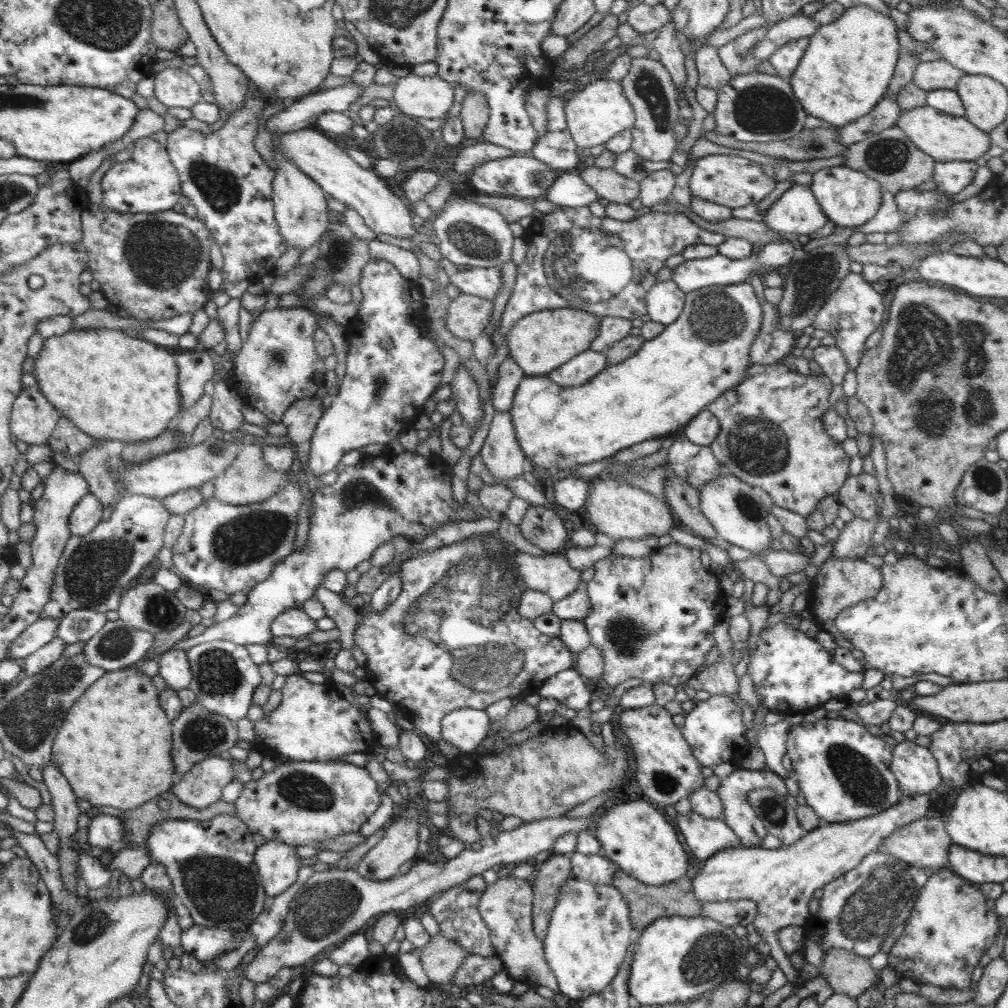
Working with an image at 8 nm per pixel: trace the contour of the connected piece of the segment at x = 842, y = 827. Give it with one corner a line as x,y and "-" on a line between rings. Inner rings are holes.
930,794
902,796
892,808
852,822
822,823
807,831
792,846
780,846
772,850
746,846
730,846
716,851
704,861
700,873
692,878
692,892
703,902
737,901
750,899
756,903
756,918
753,925
761,938
770,946
771,958
778,963
788,983
800,987
805,980
789,960
778,941
778,934
786,926
804,926
810,916
808,902
814,892
840,875
852,870
871,852
881,850
884,840
894,829
924,817
930,807

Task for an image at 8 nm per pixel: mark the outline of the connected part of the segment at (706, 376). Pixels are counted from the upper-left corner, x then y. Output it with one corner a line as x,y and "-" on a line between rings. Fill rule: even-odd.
742,282
738,284
730,285
712,285
706,286
701,289
693,290
686,293
685,304
683,306
680,316
672,322
672,324
665,325
664,330
654,338
646,339
642,346
630,357
622,359
622,362
614,365
607,365
607,367
599,372
597,376
592,377
586,383
580,386
573,387
561,387
550,380
548,376
540,377
528,377
525,376
518,385
512,408
510,408
510,418
512,418
512,424
514,424
514,432
516,432
516,438
518,438
518,446
520,446
524,457
531,463
533,467
533,473
537,475
544,470
548,470
555,473
556,470
570,470
574,473
573,469
578,469
584,464
592,464
594,462
614,457
620,450
624,450
626,447
632,446
636,443
649,441
656,437
672,436
679,434
680,430
690,422
700,411
706,409
706,405
710,402
718,399
718,396
722,395
724,391
732,389
732,387
738,385
748,369
750,369
750,347
758,331
760,331
760,323
762,323
762,308
760,302
756,299
756,293
754,293
754,286
749,282

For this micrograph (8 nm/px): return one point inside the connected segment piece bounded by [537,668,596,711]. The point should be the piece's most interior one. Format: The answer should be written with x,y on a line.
568,687

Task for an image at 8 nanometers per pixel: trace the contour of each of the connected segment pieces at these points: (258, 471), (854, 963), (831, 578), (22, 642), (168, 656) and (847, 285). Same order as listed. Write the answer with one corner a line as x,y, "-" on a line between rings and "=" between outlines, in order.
238,442
238,448
239,454
234,462
230,464
230,469
227,469
213,480
213,498
233,506
265,502
268,498
277,494
282,484
287,482
287,472
273,472
265,466
265,463
262,461
261,446
258,442
248,445
=
843,949
823,952
819,971
834,993
846,994
854,999
879,984
879,972
870,966
866,958
=
831,554
812,578
811,585
807,592
808,605
806,609
810,610
813,621
820,630
829,632
834,637
837,646
851,651
853,645
838,630
835,618
842,610
856,605
858,602
875,598
880,593
883,588
883,578
878,563
868,558
836,558
834,554
=
50,618
33,622
12,642
6,658
21,662
30,654
34,654
36,650
48,644
56,636
56,627
58,627
58,622
=
169,649
159,656
158,665
160,665
159,674
169,688
175,691
189,688
192,671
186,651
=
850,272
843,278
837,290
826,298
811,326
826,330
833,336
836,339
835,346
842,350
849,370
855,370
865,353
866,339
883,326
882,320
884,320
884,298
862,278
860,273

